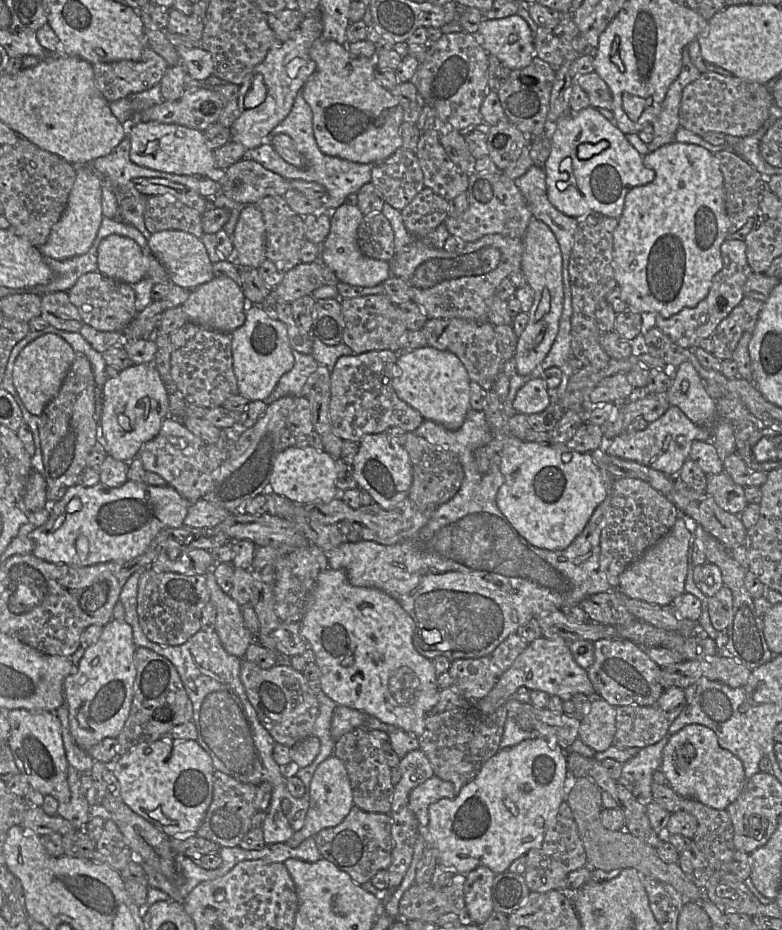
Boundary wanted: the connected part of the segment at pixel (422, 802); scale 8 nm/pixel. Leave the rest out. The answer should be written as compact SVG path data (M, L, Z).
M434 775L411 791L409 807L417 818L419 826L425 829L429 823L430 804L443 798L454 798L455 796L454 785Z

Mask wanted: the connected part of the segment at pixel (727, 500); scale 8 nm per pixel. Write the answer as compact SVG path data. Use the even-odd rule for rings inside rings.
M724 470L720 474L706 474L707 486L705 493L713 497L723 510L739 515L748 506L744 487L735 483Z

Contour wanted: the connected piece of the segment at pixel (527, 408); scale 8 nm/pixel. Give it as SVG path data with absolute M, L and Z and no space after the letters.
M540 378L526 382L516 393L513 408L517 413L531 415L544 411L550 403L550 389Z

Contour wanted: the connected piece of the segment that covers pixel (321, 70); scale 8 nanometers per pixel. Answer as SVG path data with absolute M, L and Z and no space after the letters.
M321 37L314 42L309 55L316 64L316 70L302 87L302 96L312 110L314 137L323 153L374 165L402 147L403 108L399 100L375 80L375 58L353 56L347 45Z

